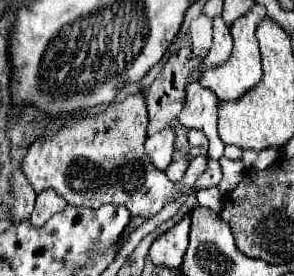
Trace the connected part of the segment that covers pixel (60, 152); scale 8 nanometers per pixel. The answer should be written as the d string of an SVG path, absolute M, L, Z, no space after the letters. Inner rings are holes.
M141 94L127 96L123 102L109 104L101 112L71 118L71 122L65 124L53 138L37 140L23 160L23 172L35 192L53 188L69 204L85 208L97 208L113 202L127 206L131 216L147 220L167 202L177 200L193 188L199 174L207 168L207 158L191 158L185 176L179 182L171 182L167 174L155 168L145 154L145 138L147 104Z

